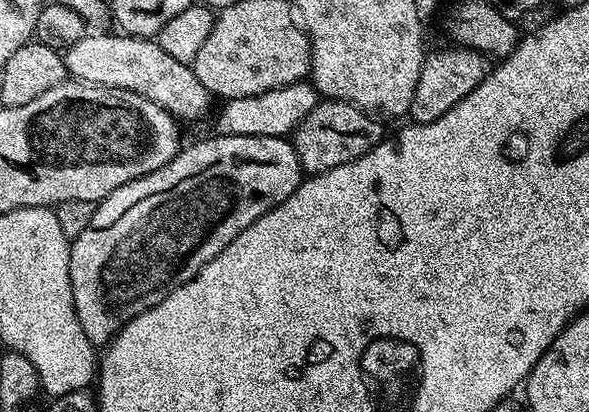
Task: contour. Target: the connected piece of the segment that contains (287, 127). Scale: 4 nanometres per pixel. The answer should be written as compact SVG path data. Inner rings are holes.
M310 81L294 82L288 86L278 86L276 90L261 92L257 96L228 98L222 103L219 115L215 118L215 130L220 134L237 136L273 136L281 138L290 135L309 112L321 101Z

